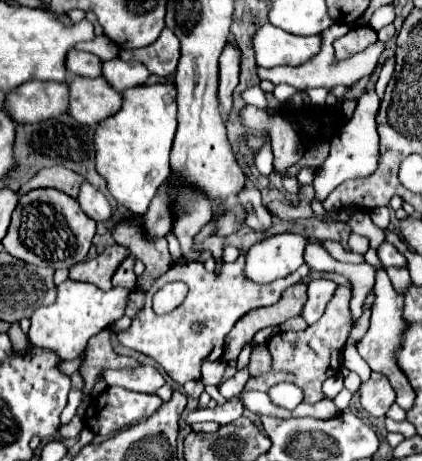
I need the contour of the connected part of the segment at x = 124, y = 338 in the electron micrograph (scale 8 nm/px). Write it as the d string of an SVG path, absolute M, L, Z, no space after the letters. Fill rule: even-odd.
M243 255L235 263L225 263L219 275L205 271L201 261L171 267L145 293L145 305L137 311L137 315L133 317L129 329L117 333L117 341L123 347L135 349L135 351L155 359L165 369L165 373L169 373L177 383L199 379L201 377L201 365L204 361L212 362L222 357L224 353L223 337L231 331L231 327L237 323L239 317L243 317L249 309L273 305L275 301L279 301L281 293L287 287L303 281L309 273L309 267L303 265L295 273L291 273L283 279L275 279L271 283L255 283L255 281L249 281L245 277L243 269L245 269L245 257ZM169 281L187 283L189 293L177 309L173 309L165 315L157 315L151 307L151 297L159 289L159 286L164 285L166 282L169 283ZM195 323L203 323L205 329L201 333L195 333L191 329Z

